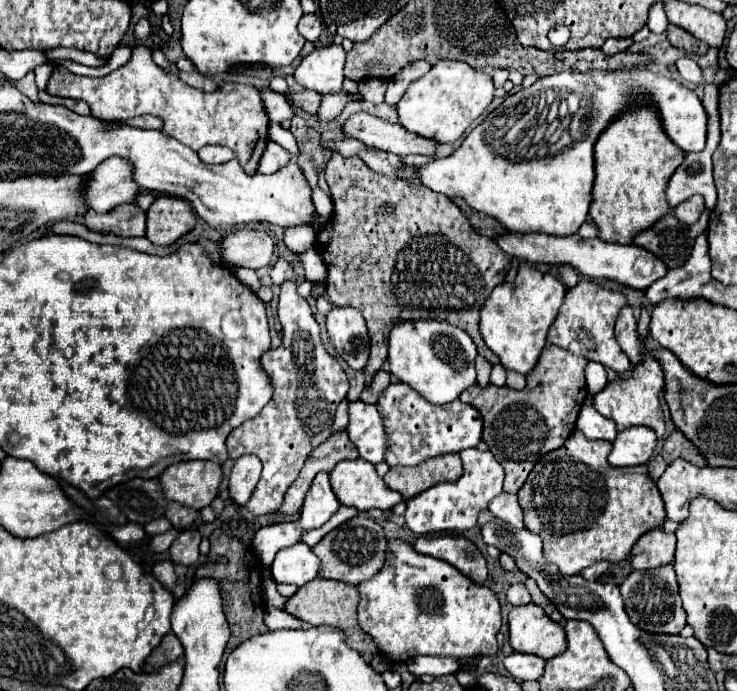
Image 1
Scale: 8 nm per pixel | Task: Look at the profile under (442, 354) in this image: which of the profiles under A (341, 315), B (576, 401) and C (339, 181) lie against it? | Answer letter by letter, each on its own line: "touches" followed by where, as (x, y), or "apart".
A: apart
B: touches (465, 389)
C: touches (432, 318)

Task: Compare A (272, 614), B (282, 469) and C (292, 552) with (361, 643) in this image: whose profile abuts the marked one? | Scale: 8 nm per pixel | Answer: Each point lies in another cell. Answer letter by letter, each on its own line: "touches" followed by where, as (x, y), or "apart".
A: touches (293, 616)
B: apart
C: touches (308, 581)

